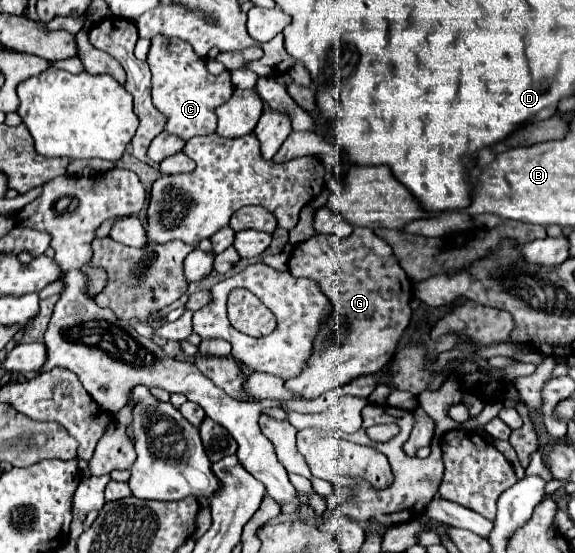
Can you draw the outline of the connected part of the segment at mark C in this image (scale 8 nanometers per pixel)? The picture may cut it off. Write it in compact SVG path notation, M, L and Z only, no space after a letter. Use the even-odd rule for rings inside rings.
M162 34L150 40L148 64L152 70L152 100L162 114L166 114L166 132L178 134L180 138L208 136L216 132L216 108L230 100L234 86L230 82L230 72L218 76L210 74L206 60L200 58L192 46L180 38L166 38Z

